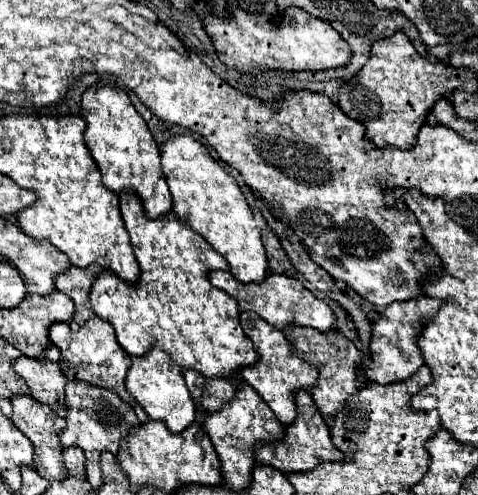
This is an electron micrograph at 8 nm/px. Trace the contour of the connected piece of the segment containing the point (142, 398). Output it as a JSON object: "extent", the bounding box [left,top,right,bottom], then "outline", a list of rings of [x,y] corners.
{"extent":[126,348,198,434],"outline":[[[154,348],[150,356],[132,358],[132,366],[126,376],[126,388],[142,404],[150,420],[164,422],[172,434],[180,434],[186,426],[196,422],[198,410],[184,384],[182,370],[178,368],[178,364],[174,364],[174,360],[170,360],[170,356],[166,356],[166,352],[162,352],[162,348]]]}

